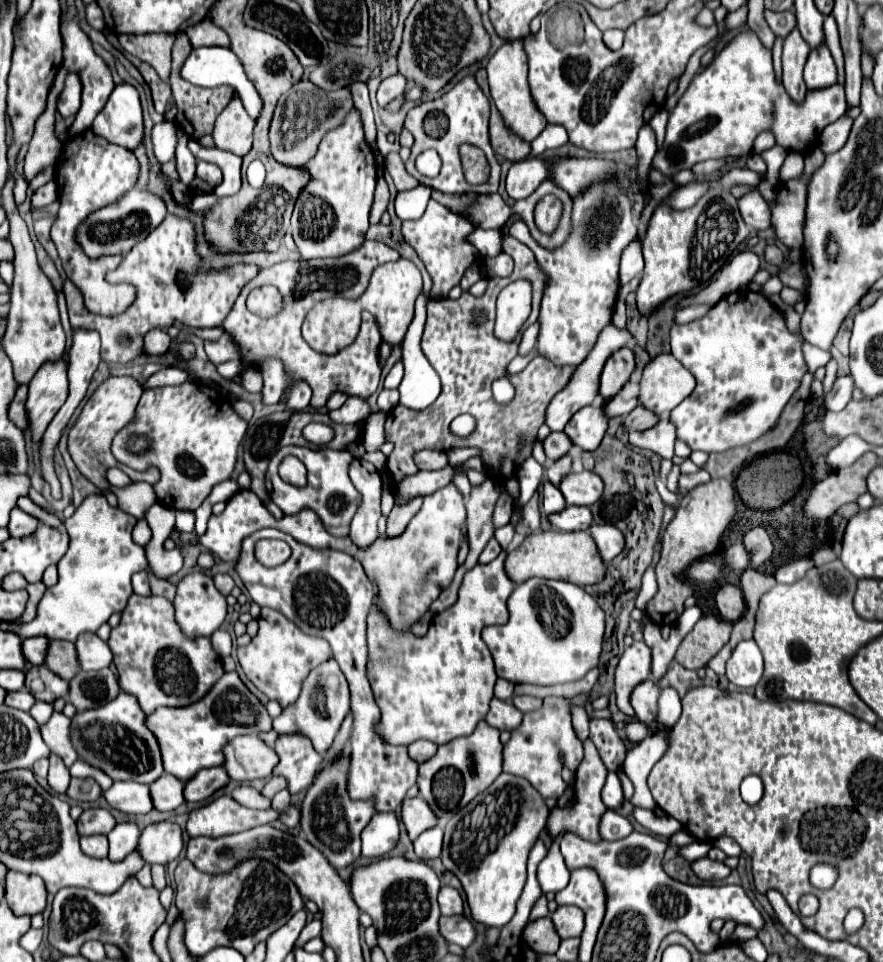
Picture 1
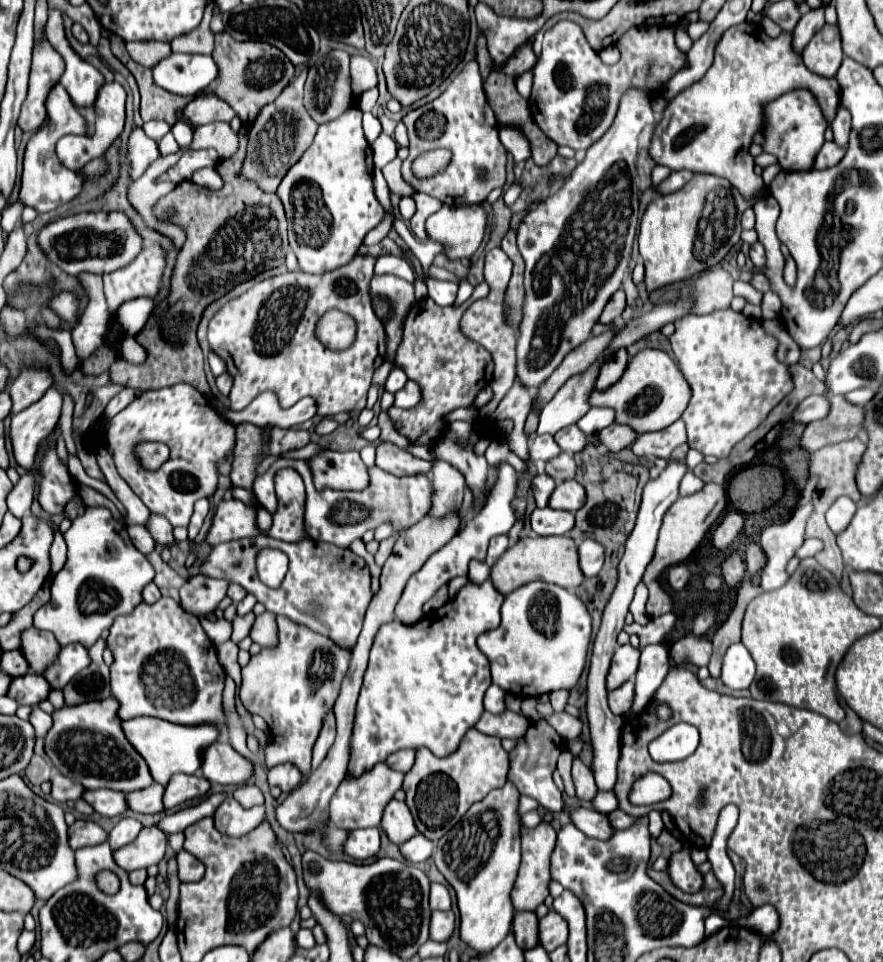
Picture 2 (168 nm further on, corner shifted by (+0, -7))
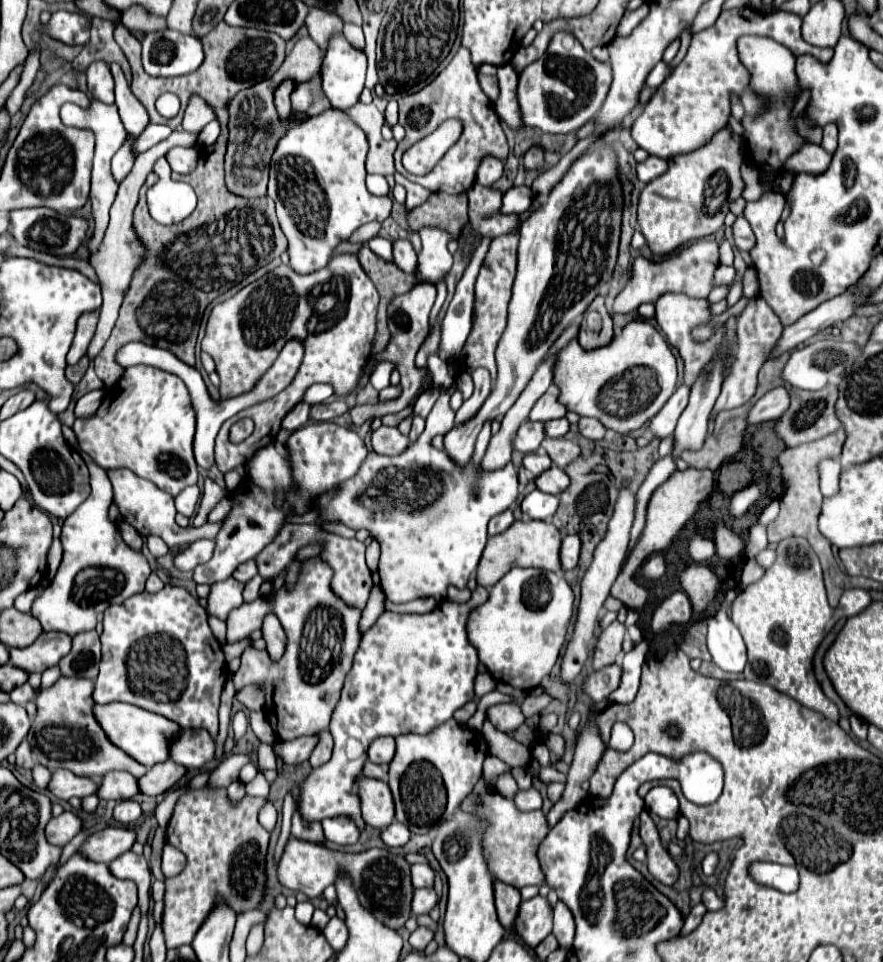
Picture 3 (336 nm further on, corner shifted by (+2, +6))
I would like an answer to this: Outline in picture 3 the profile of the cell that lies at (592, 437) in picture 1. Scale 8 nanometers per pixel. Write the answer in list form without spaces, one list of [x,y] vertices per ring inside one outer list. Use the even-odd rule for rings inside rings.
[[[560,418],[560,420],[548,420],[544,424],[544,428],[546,428],[546,436],[550,436],[550,438],[562,438],[570,430],[570,424],[568,424],[566,418]]]

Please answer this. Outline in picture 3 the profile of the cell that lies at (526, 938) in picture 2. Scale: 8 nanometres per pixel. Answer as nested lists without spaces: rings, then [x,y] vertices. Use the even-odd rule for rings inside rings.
[[[496,880],[494,896],[496,896],[496,910],[500,924],[506,930],[512,930],[512,922],[516,922],[516,910],[520,910],[520,902],[522,902],[520,890]]]

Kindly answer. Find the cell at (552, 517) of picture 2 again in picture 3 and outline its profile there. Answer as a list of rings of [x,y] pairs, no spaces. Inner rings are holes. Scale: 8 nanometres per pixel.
[[[532,490],[524,502],[522,502],[522,512],[526,518],[534,518],[534,520],[550,520],[552,514],[556,514],[558,510],[558,496],[552,494],[544,494],[540,490]]]

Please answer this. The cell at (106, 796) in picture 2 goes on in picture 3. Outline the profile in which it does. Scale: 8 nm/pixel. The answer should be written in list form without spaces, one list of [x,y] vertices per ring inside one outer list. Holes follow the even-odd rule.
[[[56,770],[52,774],[52,782],[48,786],[50,794],[54,794],[56,798],[62,800],[70,800],[72,796],[84,798],[84,796],[92,796],[98,790],[98,782],[94,782],[92,778],[84,778],[84,776],[76,776],[70,770]]]

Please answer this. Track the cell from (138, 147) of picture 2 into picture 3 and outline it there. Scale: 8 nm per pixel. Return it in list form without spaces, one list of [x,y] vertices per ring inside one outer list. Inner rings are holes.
[[[128,134],[126,138],[126,146],[120,148],[116,152],[116,156],[112,158],[112,174],[116,176],[116,180],[120,182],[134,166],[134,158],[136,158],[136,152],[134,152],[134,142],[136,142],[136,136]]]

